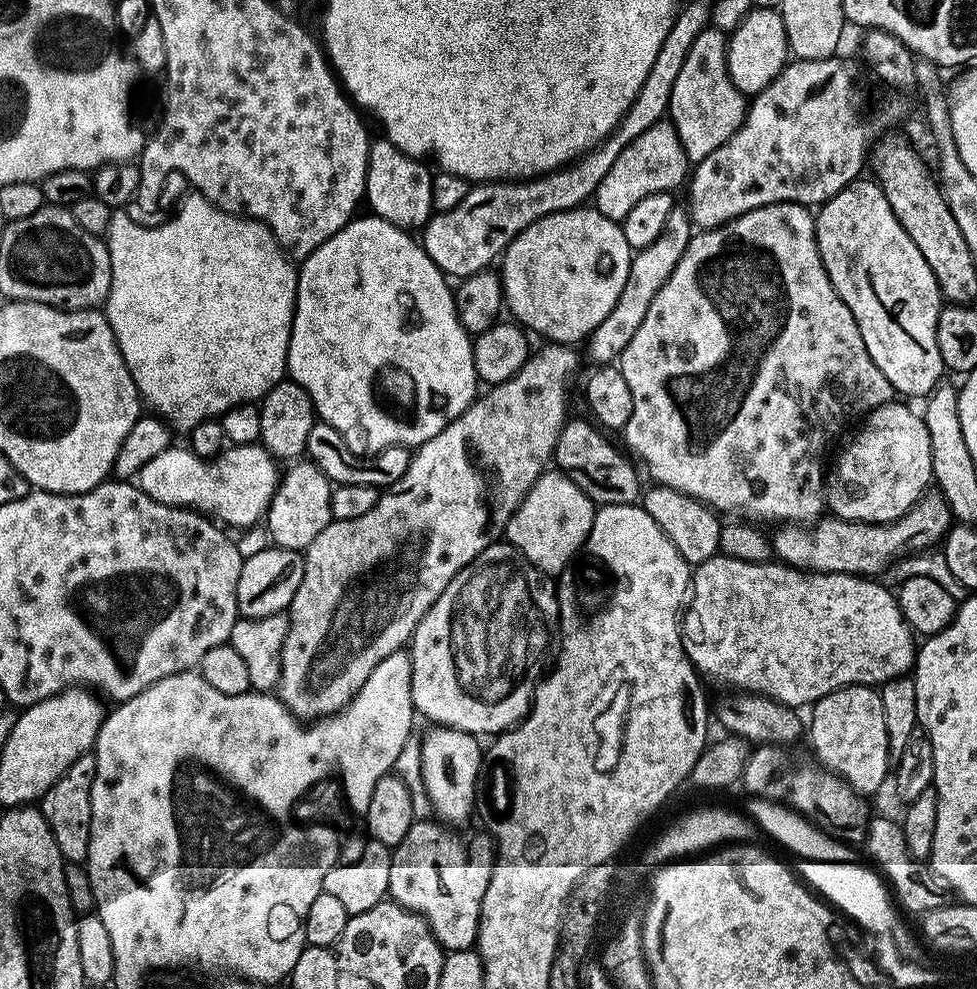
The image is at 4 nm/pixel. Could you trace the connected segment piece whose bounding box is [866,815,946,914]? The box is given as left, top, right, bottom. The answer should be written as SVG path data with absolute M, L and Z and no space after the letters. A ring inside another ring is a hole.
M876 815L869 819L867 848L868 856L873 860L871 863L879 869L883 879L890 885L901 909L904 907L908 912L923 914L944 905L946 896L944 896L945 889L942 887L941 881L937 880L921 861L912 857L906 846L904 831L895 819L892 821L888 816Z

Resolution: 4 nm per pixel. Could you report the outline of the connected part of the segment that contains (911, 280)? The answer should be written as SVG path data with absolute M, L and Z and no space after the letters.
M864 179L853 180L838 194L819 205L814 216L818 254L822 258L822 266L826 266L826 274L835 293L854 315L867 353L878 370L882 371L897 395L920 400L926 398L943 381L942 374L946 372L937 338L938 318L944 307L944 299L934 278L934 270L926 266L922 250L910 242L910 234L906 234L898 218L894 218L894 210L890 210L886 194L875 179Z

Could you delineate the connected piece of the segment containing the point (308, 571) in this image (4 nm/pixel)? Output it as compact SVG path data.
M551 342L543 345L545 348L540 348L531 353L524 367L518 369L516 373L510 377L506 382L501 384L493 384L487 389L488 393L477 395L476 399L472 401L471 406L458 419L450 422L444 427L437 436L430 438L426 443L419 445L412 452L412 461L406 470L406 474L402 474L402 478L398 478L398 482L388 485L387 489L381 491L378 502L374 506L370 506L370 510L366 510L366 514L362 514L362 518L350 518L349 520L333 520L331 524L326 526L326 530L322 530L322 534L318 534L318 538L314 538L314 542L310 542L310 546L303 553L304 569L302 570L302 586L298 586L298 594L294 594L292 605L286 609L288 618L288 633L286 634L286 642L282 646L282 674L280 675L280 682L278 685L278 695L283 704L296 716L301 722L311 722L314 720L323 720L325 716L333 716L334 713L340 712L343 708L351 704L354 694L358 694L358 690L362 690L362 682L366 682L366 678L370 678L370 670L374 670L374 666L378 666L378 662L382 662L382 658L386 658L390 654L401 651L411 641L412 631L418 626L418 622L430 610L430 606L434 606L434 602L442 594L442 590L446 590L446 586L450 586L452 579L459 574L470 562L474 562L474 558L478 558L478 554L482 554L482 550L486 550L488 545L493 543L496 536L505 531L508 527L508 519L513 516L518 510L520 503L526 498L526 494L530 490L530 486L534 486L534 482L542 475L549 467L550 461L553 459L556 443L560 437L560 431L564 428L566 421L569 419L568 413L568 383L572 380L572 375L580 368L580 356L576 353L577 349L570 344L554 344Z

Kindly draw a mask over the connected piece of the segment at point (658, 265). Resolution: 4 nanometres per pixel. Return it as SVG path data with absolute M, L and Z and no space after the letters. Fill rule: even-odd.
M677 206L670 210L666 217L666 226L662 226L662 234L650 242L650 246L639 249L630 262L630 274L626 274L626 286L622 286L622 294L618 294L618 302L614 302L614 310L606 314L606 318L596 327L586 341L588 356L596 366L612 366L620 359L620 355L630 346L634 334L642 324L654 295L662 286L666 286L666 278L674 274L674 266L678 266L678 258L686 254L686 246L690 246L694 235L692 217L687 207Z

